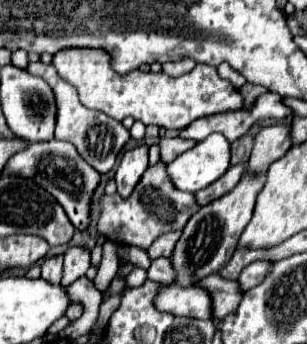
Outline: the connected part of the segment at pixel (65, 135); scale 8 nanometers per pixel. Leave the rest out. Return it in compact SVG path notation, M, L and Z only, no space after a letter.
M30 62L28 66L28 72L34 74L34 76L40 76L44 78L52 90L54 90L54 96L56 96L56 104L58 104L58 122L56 122L56 138L58 140L68 140L76 146L78 154L94 168L98 170L100 174L108 174L114 164L116 164L116 156L120 154L120 150L126 146L128 142L128 130L108 118L106 114L100 114L96 110L88 110L80 100L78 100L78 92L72 84L68 84L66 80L62 80L56 72L56 68L50 64L42 64L42 62Z

